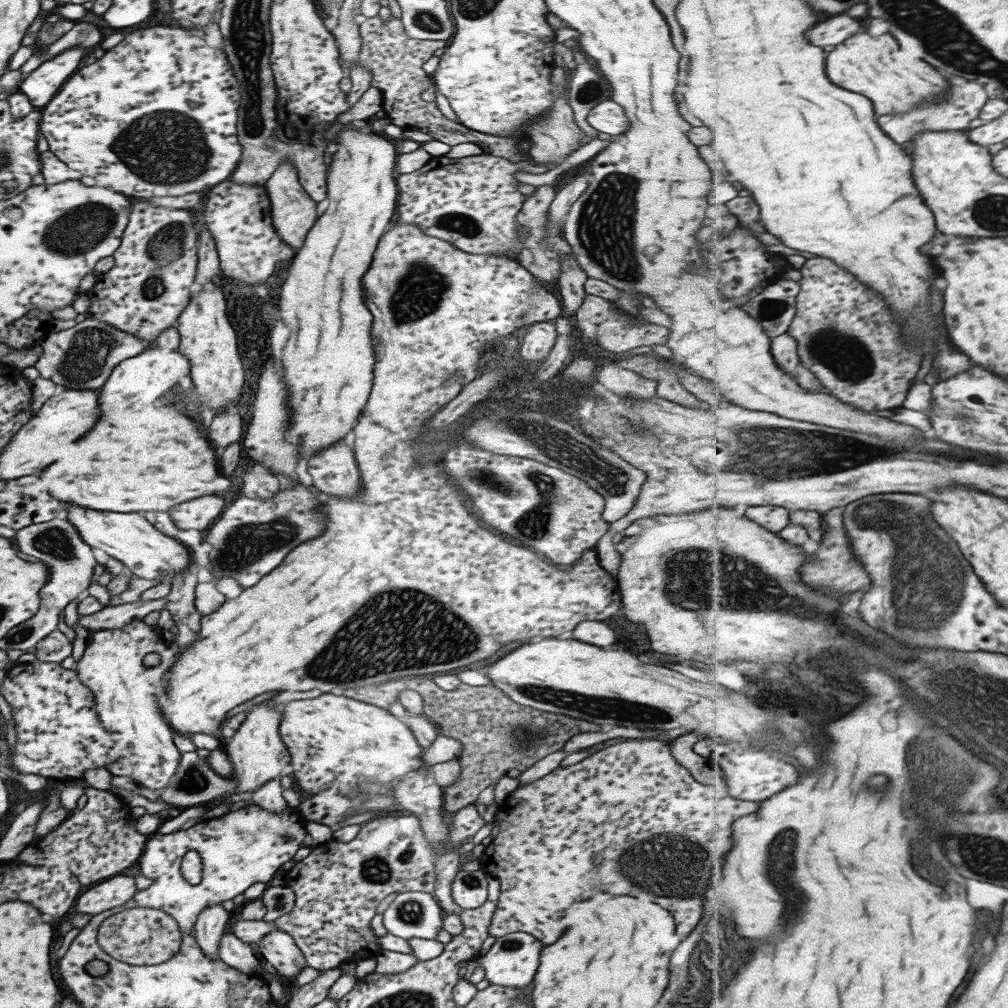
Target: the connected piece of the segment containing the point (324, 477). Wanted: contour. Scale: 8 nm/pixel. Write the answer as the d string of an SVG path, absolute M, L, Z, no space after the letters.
M347 438L317 450L307 462L307 472L311 475L312 485L324 495L351 500L359 496L361 477Z

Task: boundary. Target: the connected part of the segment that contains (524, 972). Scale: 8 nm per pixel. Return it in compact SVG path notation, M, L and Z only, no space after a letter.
M511 932L497 937L485 954L475 956L471 962L473 962L474 967L477 967L477 965L483 967L483 976L489 981L489 984L520 989L531 982L531 978L537 970L539 952L541 952L539 940L535 940L533 936L526 932Z

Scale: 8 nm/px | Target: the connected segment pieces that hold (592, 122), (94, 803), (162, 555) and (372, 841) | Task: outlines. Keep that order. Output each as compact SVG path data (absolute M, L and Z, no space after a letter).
M612 100L599 101L589 109L585 117L586 126L597 133L609 134L611 137L625 132L628 128L627 116L619 104Z
M83 779L77 784L82 786L83 794L87 796L85 806L74 810L69 816L47 835L33 838L30 843L17 854L16 861L26 866L39 867L61 867L71 872L81 886L99 883L107 878L121 874L124 869L137 863L139 855L144 852L147 836L138 834L133 827L133 819L128 812L128 804L125 804L119 797L104 791L92 788Z
M69 506L69 510L61 512L61 515L77 529L83 543L87 543L93 550L101 549L107 556L119 560L137 578L153 580L162 577L164 582L170 582L175 574L179 574L191 562L185 545L173 537L163 535L145 517L135 512L95 512Z
M378 814L375 818L373 817L370 821L367 821L360 826L359 832L357 832L357 835L351 842L330 840L321 845L317 845L315 848L311 848L309 854L305 856L305 858L295 862L293 868L284 875L284 886L291 887L291 890L294 892L294 905L287 914L275 918L272 922L273 928L287 932L288 936L291 936L293 943L297 946L297 949L303 954L306 966L317 971L329 970L347 962L357 963L366 958L375 959L382 951L378 944L378 938L373 934L371 926L369 925L371 918L373 918L373 915L375 914L375 907L383 898L385 898L385 896L389 896L389 894L393 894L393 892L397 892L397 894L417 891L432 893L434 890L433 859L435 859L435 854L433 854L433 850L429 849L428 843L424 840L424 833L419 827L417 818L415 818L414 815L393 818L386 814Z

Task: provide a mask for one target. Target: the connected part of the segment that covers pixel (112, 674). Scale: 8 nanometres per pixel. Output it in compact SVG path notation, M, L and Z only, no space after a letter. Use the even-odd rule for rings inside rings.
M133 620L118 629L99 630L99 632L89 632L85 642L83 654L79 660L75 661L75 672L83 686L89 688L89 692L95 700L95 716L99 725L105 732L119 732L121 734L125 753L119 759L111 761L107 765L107 772L111 776L124 776L135 780L138 786L149 788L155 791L167 786L169 779L175 774L180 759L179 751L171 736L171 728L167 730L163 716L159 712L159 701L165 695L163 685L165 685L165 673L175 661L173 650L168 648L165 642L159 638L161 629L156 624L145 624L143 620ZM155 652L159 658L156 666L144 666L143 656Z

